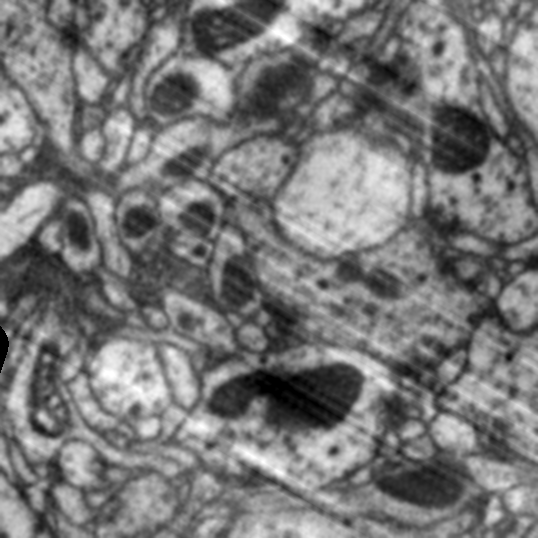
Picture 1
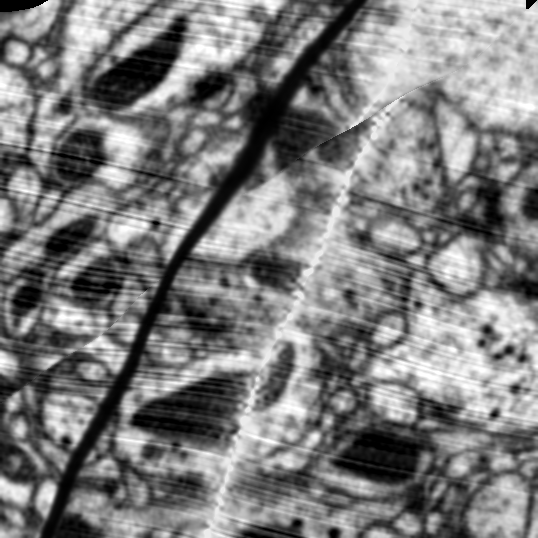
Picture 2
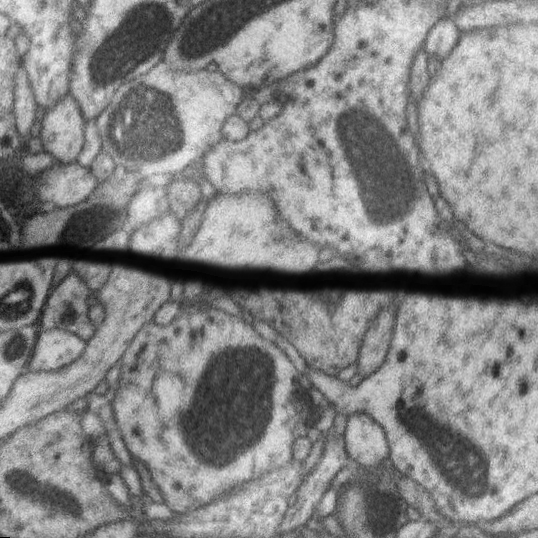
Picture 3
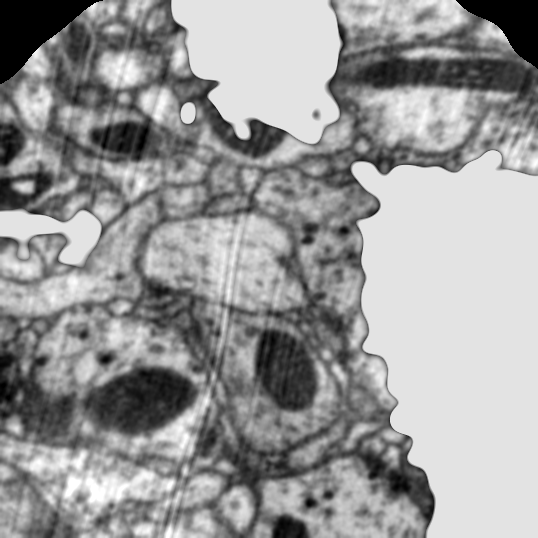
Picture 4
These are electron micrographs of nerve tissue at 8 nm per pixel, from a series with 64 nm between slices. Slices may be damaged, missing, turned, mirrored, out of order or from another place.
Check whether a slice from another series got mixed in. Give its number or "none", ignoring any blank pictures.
none

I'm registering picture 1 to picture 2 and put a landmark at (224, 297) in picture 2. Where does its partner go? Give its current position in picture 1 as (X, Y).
(304, 290)

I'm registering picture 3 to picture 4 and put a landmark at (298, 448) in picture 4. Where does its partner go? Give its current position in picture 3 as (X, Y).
(367, 336)

